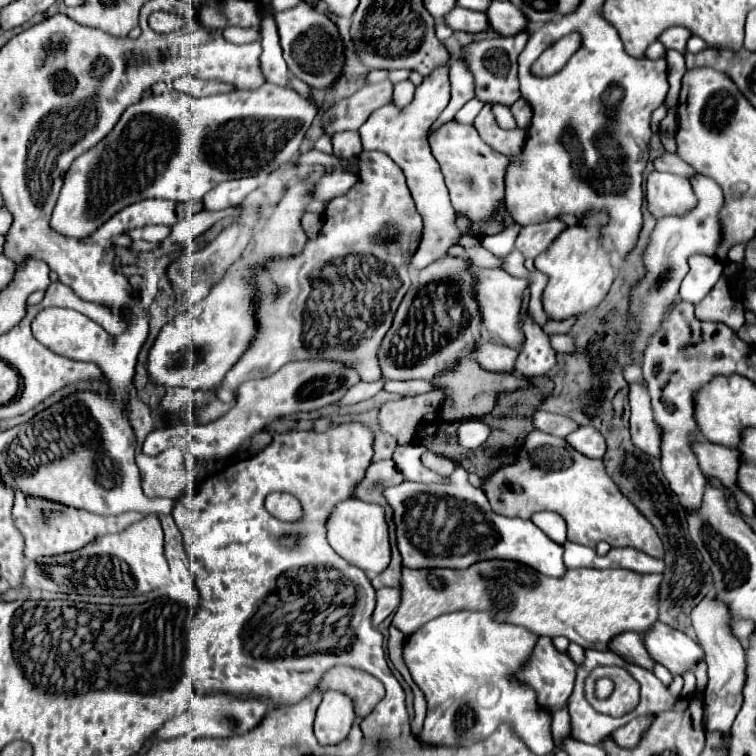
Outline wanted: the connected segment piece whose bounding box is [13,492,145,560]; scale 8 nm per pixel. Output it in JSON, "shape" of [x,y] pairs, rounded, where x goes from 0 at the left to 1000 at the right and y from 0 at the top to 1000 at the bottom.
{"shape":[[[28,651],[20,653],[20,669],[17,669],[17,690],[22,701],[33,709],[33,735],[38,741],[99,730],[136,706],[163,704],[168,696],[173,696],[176,690],[184,690],[187,685],[192,685],[189,677],[163,677],[157,683],[128,683],[112,675],[89,672],[83,667],[54,661],[54,659],[38,659],[38,656],[30,659]]]}

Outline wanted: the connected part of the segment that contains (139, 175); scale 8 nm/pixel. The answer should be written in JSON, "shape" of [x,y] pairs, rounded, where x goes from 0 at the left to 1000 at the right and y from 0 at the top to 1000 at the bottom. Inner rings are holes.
{"shape":[[[356,108],[335,122],[308,119],[303,124],[284,124],[274,130],[255,130],[234,119],[187,130],[163,148],[152,169],[128,193],[99,209],[86,230],[83,249],[67,286],[67,302],[94,315],[115,315],[131,302],[131,296],[152,286],[152,280],[168,270],[192,262],[221,262],[229,267],[261,270],[290,241],[321,233],[351,235],[364,222],[388,212],[417,151],[417,135],[401,130],[385,116],[372,116]]]}

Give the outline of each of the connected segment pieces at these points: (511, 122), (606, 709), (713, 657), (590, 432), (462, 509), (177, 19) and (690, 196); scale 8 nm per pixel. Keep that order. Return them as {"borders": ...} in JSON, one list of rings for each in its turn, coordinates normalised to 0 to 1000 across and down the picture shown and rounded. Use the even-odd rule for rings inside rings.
{"borders":[[[[652,138],[652,151],[655,151],[655,156],[657,156],[657,161],[660,161],[663,169],[668,169],[668,172],[681,172],[684,169],[681,156],[676,151],[673,140]]],[[[821,881],[787,884],[776,897],[776,926],[790,942],[798,944],[824,944],[821,937],[840,937],[840,923],[843,925],[845,914],[844,902]],[[792,897],[806,897],[813,905],[808,921],[800,926],[792,926],[787,921],[787,902]]],[[[935,788],[935,791],[930,791],[927,799],[922,799],[917,804],[914,817],[917,817],[917,831],[922,839],[922,847],[933,862],[933,876],[938,881],[938,905],[935,905],[933,923],[930,923],[930,931],[933,931],[930,955],[933,955],[935,966],[954,966],[962,971],[967,966],[967,958],[983,929],[985,860],[967,833],[970,817],[967,817],[967,804],[962,802],[962,796]]],[[[766,563],[761,571],[755,571],[750,577],[750,585],[761,595],[766,595],[769,601],[782,603],[782,606],[798,606],[800,595],[803,595],[803,585],[798,582],[798,574],[782,563]]],[[[607,616],[597,627],[597,640],[552,640],[552,638],[533,638],[528,643],[509,646],[507,653],[512,664],[522,675],[522,693],[525,693],[525,722],[533,735],[536,751],[618,751],[636,741],[649,738],[668,738],[692,743],[721,762],[745,762],[750,757],[745,746],[745,722],[726,714],[702,688],[689,685],[668,685],[649,675],[647,661],[631,646],[626,646],[618,635],[618,624]]],[[[205,16],[200,21],[200,37],[208,42],[226,42],[237,40],[245,32],[245,26],[234,19],[218,19],[218,16]]],[[[861,228],[856,235],[856,278],[866,291],[877,286],[906,286],[919,275],[922,265],[909,235],[893,230]]]]}

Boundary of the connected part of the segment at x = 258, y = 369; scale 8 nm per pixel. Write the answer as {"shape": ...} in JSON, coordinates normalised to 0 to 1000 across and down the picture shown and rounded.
{"shape":[[[478,201],[472,220],[475,220],[472,243],[459,257],[446,259],[433,270],[430,299],[422,307],[422,312],[417,317],[409,317],[396,339],[382,344],[364,344],[353,349],[348,360],[343,360],[340,373],[345,389],[340,397],[343,405],[348,405],[348,413],[343,413],[345,434],[332,460],[306,487],[295,508],[287,513],[287,524],[292,532],[306,532],[308,513],[319,511],[324,503],[351,500],[385,476],[446,474],[456,481],[470,484],[480,505],[504,503],[499,463],[512,437],[517,434],[525,405],[530,402],[536,386],[544,378],[538,354],[544,339],[549,336],[549,328],[554,325],[560,291],[549,275],[549,267],[544,265],[544,254],[538,249],[530,222],[509,201]]]}

